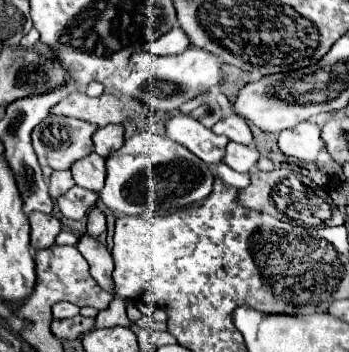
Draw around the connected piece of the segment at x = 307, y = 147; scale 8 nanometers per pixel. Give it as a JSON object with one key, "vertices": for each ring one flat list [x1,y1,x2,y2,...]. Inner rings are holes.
{"vertices":[[301,123,293,129,279,133,279,149,299,161,315,161,325,149,321,139,321,127,313,123]]}

